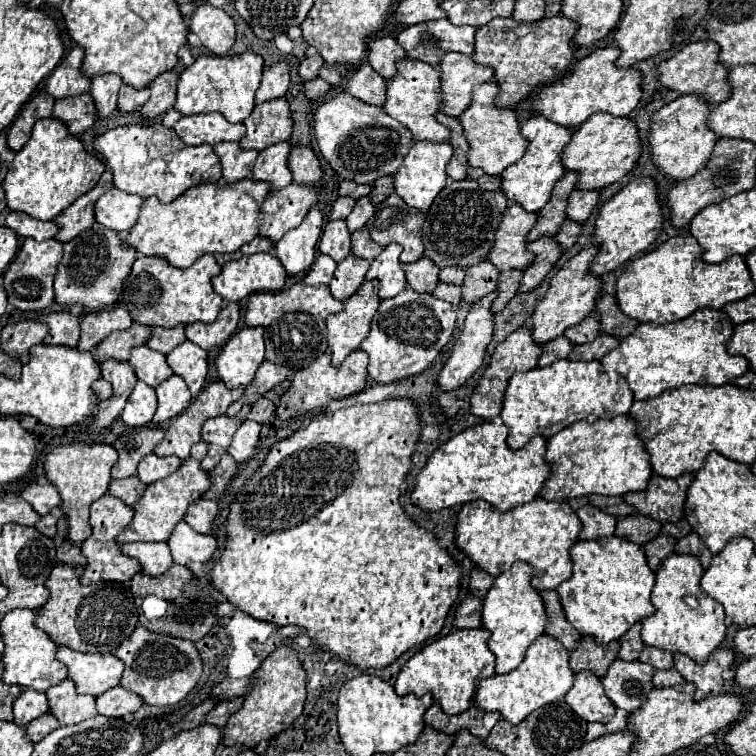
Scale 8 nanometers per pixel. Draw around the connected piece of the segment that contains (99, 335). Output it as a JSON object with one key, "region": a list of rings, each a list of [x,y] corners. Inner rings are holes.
{"region":[[[118,305],[116,309],[110,309],[110,311],[88,313],[88,315],[82,317],[82,323],[80,323],[82,337],[80,337],[78,349],[80,351],[92,351],[112,331],[128,329],[130,325],[132,325],[132,319],[130,319],[124,305]]]}

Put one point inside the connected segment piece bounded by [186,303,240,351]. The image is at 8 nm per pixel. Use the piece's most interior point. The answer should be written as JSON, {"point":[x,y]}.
{"point":[208,336]}

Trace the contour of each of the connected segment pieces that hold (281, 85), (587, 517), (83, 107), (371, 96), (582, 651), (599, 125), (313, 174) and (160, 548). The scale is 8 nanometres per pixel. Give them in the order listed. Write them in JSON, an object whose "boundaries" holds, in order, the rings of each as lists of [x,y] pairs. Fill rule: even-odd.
{"boundaries":[[[[278,61],[268,69],[264,69],[260,89],[256,91],[256,103],[284,97],[288,87],[290,87],[290,65],[286,61]]],[[[584,505],[578,511],[578,517],[582,521],[582,533],[580,539],[600,539],[600,537],[612,537],[616,531],[616,519],[608,513],[604,513],[602,509],[594,507],[594,505]]],[[[82,93],[76,97],[58,99],[54,105],[52,117],[64,119],[64,123],[68,125],[72,135],[82,135],[86,129],[90,129],[94,125],[94,121],[98,119],[98,111],[96,111],[96,103],[94,103],[92,95]]],[[[362,63],[360,69],[346,81],[346,91],[356,99],[370,103],[370,105],[384,105],[386,81],[380,73],[376,73],[370,63]]],[[[582,637],[578,647],[570,653],[570,667],[574,673],[590,669],[598,677],[604,677],[612,661],[618,659],[620,643],[612,641],[608,645],[598,645],[592,637]]],[[[596,113],[586,119],[574,133],[568,147],[564,147],[562,163],[566,169],[580,173],[578,189],[604,189],[620,181],[630,173],[642,155],[642,139],[638,135],[638,125],[630,117],[614,117],[606,113]]],[[[296,145],[292,149],[292,155],[288,157],[288,165],[290,165],[290,171],[292,171],[296,183],[304,183],[304,185],[318,183],[324,175],[320,161],[310,147]]],[[[158,541],[158,543],[128,543],[128,545],[122,545],[122,551],[126,555],[136,557],[142,565],[142,571],[148,573],[148,575],[154,575],[154,577],[166,573],[174,565],[170,547],[164,541]]]]}

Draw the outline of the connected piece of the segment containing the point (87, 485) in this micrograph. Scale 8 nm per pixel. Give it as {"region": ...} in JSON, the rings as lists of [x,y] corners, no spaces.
{"region":[[[74,441],[74,443],[62,443],[56,445],[48,455],[46,455],[46,477],[58,487],[62,495],[62,509],[68,515],[70,521],[70,535],[68,539],[74,543],[82,543],[88,539],[92,533],[92,527],[88,523],[88,511],[90,505],[100,499],[102,495],[108,493],[110,487],[110,469],[118,461],[118,451],[108,445],[108,443],[84,443],[84,441]]]}

